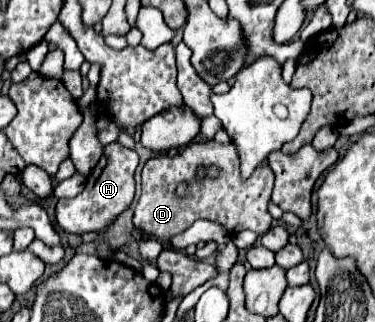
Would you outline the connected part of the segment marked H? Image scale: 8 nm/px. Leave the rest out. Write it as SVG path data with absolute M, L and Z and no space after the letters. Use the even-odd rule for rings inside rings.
M111 142L103 146L103 156L97 168L87 176L85 190L75 198L59 198L57 202L57 224L69 234L85 234L85 232L101 232L107 230L117 216L129 208L135 194L135 168L139 164L139 156L135 150L121 146L119 142Z

